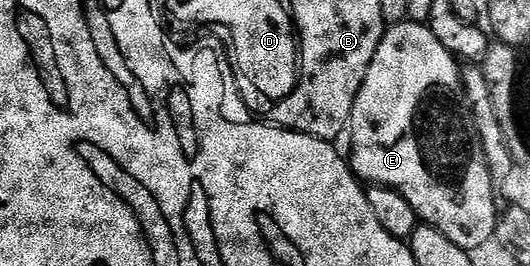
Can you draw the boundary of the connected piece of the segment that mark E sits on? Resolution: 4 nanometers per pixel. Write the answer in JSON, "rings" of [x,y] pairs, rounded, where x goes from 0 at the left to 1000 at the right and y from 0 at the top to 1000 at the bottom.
{"rings":[[[764,79],[745,98],[734,102],[717,150],[717,180],[709,180],[709,211],[702,211],[702,241],[694,241],[694,286],[687,286],[687,316],[672,361],[672,391],[664,406],[660,470],[657,477],[657,523],[668,545],[668,594],[664,590],[664,635],[685,688],[709,699],[728,699],[736,714],[755,722],[770,767],[789,801],[791,823],[806,850],[821,850],[853,917],[868,917],[868,932],[891,940],[913,917],[915,906],[934,891],[940,827],[943,816],[943,774],[932,763],[936,744],[936,703],[928,662],[921,647],[921,602],[913,602],[913,556],[902,508],[900,481],[894,477],[894,440],[887,432],[887,406],[879,395],[879,350],[872,327],[872,271],[866,222],[823,150],[823,135],[813,120],[809,94],[794,83]]]}

